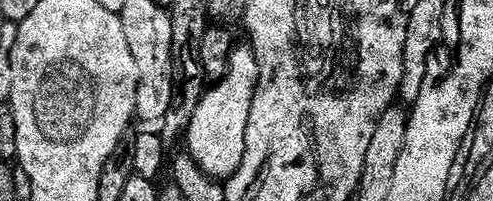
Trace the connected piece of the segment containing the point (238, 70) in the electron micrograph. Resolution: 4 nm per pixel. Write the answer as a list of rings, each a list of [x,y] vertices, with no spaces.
[[[236,45],[227,62],[227,71],[215,86],[204,93],[197,112],[185,135],[186,153],[191,155],[203,174],[216,180],[232,178],[245,160],[245,136],[249,128],[249,112],[253,108],[255,88],[259,84],[259,65],[250,45]]]

